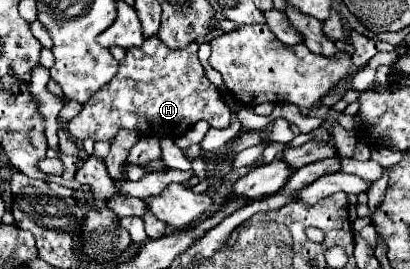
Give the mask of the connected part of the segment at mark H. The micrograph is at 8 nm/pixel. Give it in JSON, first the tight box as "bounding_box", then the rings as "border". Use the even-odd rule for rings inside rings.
{"bounding_box":[67,37,231,141],"border":[[[157,37],[145,39],[143,47],[133,47],[125,53],[121,65],[117,75],[83,105],[83,111],[75,119],[67,123],[69,135],[75,141],[87,137],[111,141],[119,129],[177,139],[201,119],[215,129],[223,129],[231,123],[231,109],[227,109],[217,87],[203,73],[197,59],[197,45],[171,51]]]}

